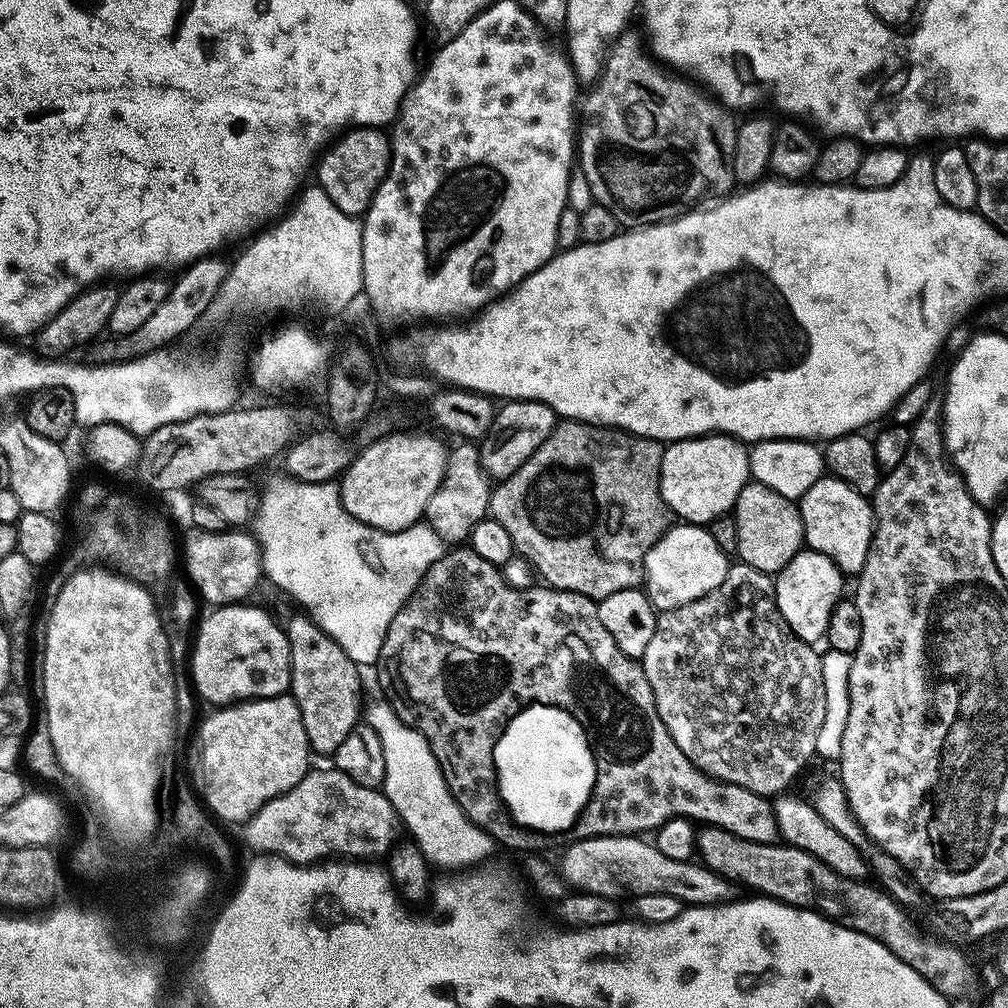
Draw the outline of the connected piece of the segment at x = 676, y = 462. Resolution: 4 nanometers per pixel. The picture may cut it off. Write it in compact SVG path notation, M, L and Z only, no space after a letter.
M691 436L689 440L673 440L665 447L660 489L668 511L681 521L707 526L714 518L729 515L749 482L749 449L734 436Z

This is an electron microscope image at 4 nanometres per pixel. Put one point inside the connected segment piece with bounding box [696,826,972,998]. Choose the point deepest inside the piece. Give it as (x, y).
(779, 871)

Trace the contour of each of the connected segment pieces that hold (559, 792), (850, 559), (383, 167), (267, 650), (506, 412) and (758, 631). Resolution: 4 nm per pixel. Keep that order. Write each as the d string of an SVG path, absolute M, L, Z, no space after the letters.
M536 707L524 713L512 724L497 749L497 763L500 766L503 795L508 796L513 812L526 824L536 827L561 828L568 820L576 820L592 796L592 761L589 760L587 744L577 723L563 712L545 707Z
M828 474L806 490L798 500L798 507L802 514L805 545L811 551L826 554L826 558L833 560L841 572L859 574L870 550L874 527L869 497L858 494L858 490Z
M357 126L345 131L319 157L317 176L318 186L342 210L342 214L350 214L357 218L363 217L372 205L374 194L380 183L388 177L388 165L392 162L392 145L387 131L380 128Z
M237 602L234 604L226 604L223 606L216 606L211 609L212 613L199 621L198 627L194 632L194 647L190 652L190 675L192 677L192 686L195 695L199 697L201 701L204 700L208 706L227 706L229 704L235 704L237 702L243 702L246 700L265 700L271 696L285 695L291 689L292 686L292 663L290 662L290 642L288 641L287 631L283 627L280 628L263 612L260 608L251 608L251 603Z
M509 400L497 411L488 435L479 441L480 467L485 476L499 482L514 474L556 428L558 417L554 409L533 400Z
M733 563L728 569L726 578L722 578L722 586L714 586L710 594L698 598L694 602L686 602L686 606L678 606L669 612L660 612L656 618L654 638L650 638L650 646L646 646L646 654L642 661L644 673L650 682L650 690L654 694L654 702L666 730L670 730L670 738L678 742L678 750L694 762L713 780L721 780L734 786L742 786L746 790L754 790L759 796L775 797L783 793L784 788L804 767L808 759L815 757L818 730L821 729L822 718L826 713L826 695L822 680L821 653L815 647L802 642L790 630L790 626L782 617L776 605L776 586L773 577L762 570L754 570L754 566Z

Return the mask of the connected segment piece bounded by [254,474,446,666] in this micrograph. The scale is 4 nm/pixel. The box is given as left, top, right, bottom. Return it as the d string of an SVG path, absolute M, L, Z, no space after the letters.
M287 474L279 475L274 477L259 493L259 504L256 507L256 515L254 517L254 525L256 524L254 535L257 544L260 546L260 566L263 575L274 587L281 588L284 592L289 592L305 608L301 609L306 613L308 619L313 620L330 638L334 638L334 642L338 642L338 646L342 646L342 650L348 652L348 657L357 666L365 666L364 664L375 665L380 659L382 642L386 642L386 630L390 630L390 622L394 622L394 614L398 614L398 610L402 610L402 606L412 596L412 592L420 584L422 577L425 576L426 570L438 558L444 556L446 551L444 540L438 538L436 532L426 522L412 524L406 530L398 530L397 532L383 532L374 526L366 526L366 522L358 522L358 518L354 518L354 514L350 514L346 510L346 506L342 506L340 489L335 483L315 484L314 482L293 480Z

